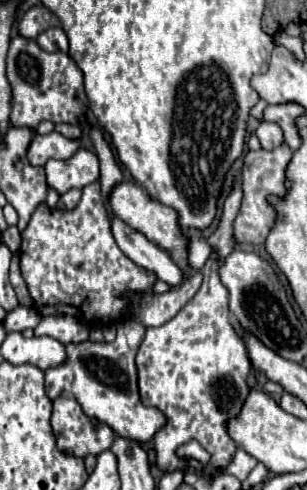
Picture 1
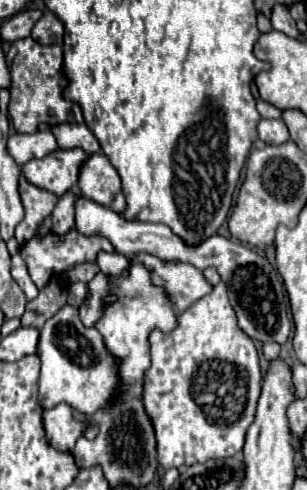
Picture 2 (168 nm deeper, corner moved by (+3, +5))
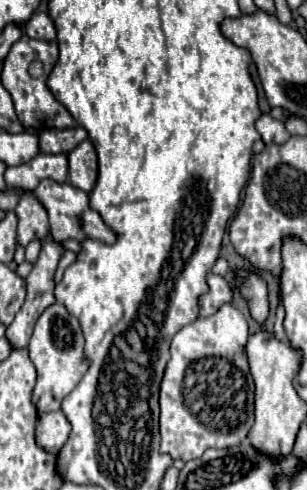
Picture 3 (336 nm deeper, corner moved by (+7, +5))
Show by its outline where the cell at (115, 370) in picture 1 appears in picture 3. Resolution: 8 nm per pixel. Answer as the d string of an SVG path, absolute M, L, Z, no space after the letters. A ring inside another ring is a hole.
M60 303L50 305L36 321L34 333L28 343L28 351L38 371L32 401L40 413L60 409L64 397L68 397L68 393L80 383L84 369L88 369L88 361L84 361L82 345L84 345L84 335L82 335L80 323L76 321L76 317L68 315L64 305Z

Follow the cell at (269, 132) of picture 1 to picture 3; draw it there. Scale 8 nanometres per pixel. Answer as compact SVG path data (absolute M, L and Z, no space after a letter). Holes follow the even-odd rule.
M262 115L256 121L256 129L258 129L258 133L260 133L260 137L262 137L262 141L266 145L270 145L270 143L278 143L280 145L280 143L288 141L288 137L290 137L290 133L284 127L284 121L274 119L272 115Z

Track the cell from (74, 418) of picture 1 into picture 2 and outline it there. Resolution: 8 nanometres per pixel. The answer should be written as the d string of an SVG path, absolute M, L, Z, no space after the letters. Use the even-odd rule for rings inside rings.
M64 403L46 409L42 421L50 445L64 453L74 449L80 433L86 433L86 415Z

